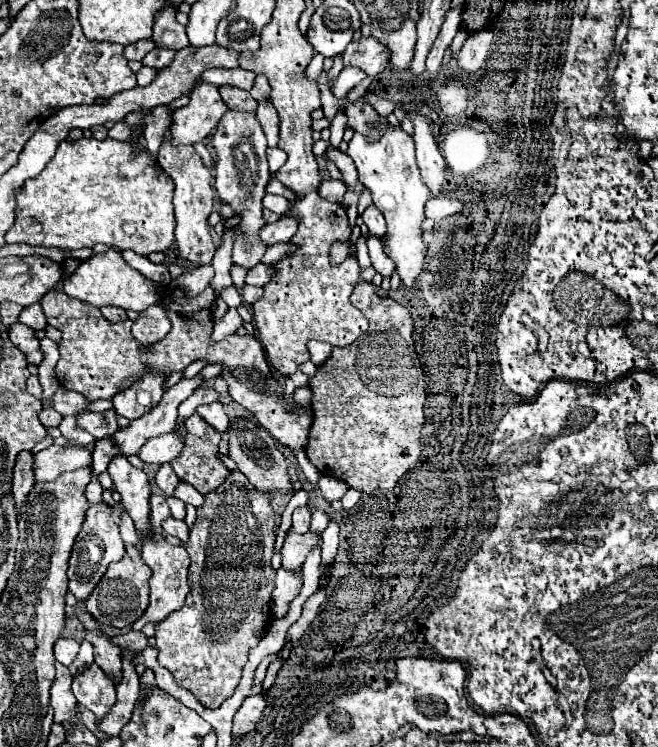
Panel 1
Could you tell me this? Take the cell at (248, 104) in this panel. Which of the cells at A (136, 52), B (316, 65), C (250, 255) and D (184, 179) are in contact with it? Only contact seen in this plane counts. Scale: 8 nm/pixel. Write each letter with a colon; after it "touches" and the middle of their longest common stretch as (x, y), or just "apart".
A: apart
B: apart
C: touches (241, 110)
D: apart

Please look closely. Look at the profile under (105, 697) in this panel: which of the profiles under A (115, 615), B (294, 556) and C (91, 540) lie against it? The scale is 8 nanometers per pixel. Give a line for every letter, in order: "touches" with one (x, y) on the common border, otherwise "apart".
A: apart
B: apart
C: apart

